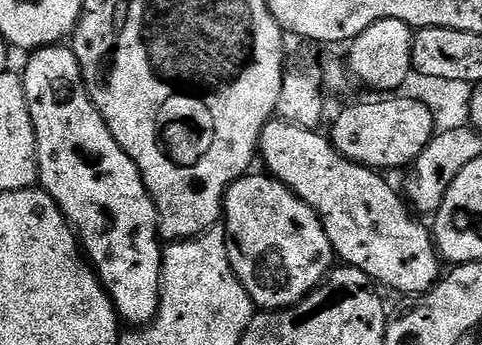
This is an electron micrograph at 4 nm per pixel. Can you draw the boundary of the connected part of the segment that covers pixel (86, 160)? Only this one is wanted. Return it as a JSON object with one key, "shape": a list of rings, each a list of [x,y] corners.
{"shape":[[[67,45],[41,47],[30,52],[26,59],[27,64],[21,68],[21,74],[29,117],[33,117],[35,130],[35,148],[39,158],[38,186],[57,201],[79,240],[84,256],[103,282],[120,320],[124,324],[131,323],[127,325],[132,328],[142,329],[155,320],[163,286],[163,247],[155,203],[145,189],[145,181],[137,165],[133,165],[129,153],[117,145],[113,133],[109,133],[101,113],[93,105],[74,50]]]}

